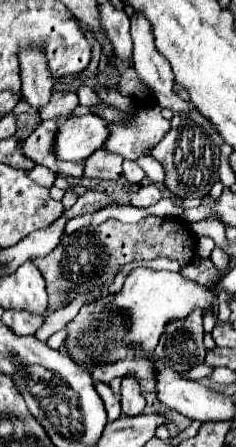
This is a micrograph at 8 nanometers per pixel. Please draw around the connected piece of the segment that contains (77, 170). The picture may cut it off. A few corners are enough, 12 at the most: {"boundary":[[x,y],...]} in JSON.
{"boundary":[[43,120],[23,142],[23,154],[55,174],[83,176],[85,162],[53,154],[57,120]]}

